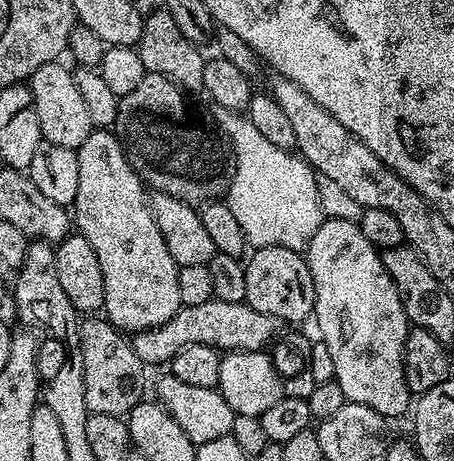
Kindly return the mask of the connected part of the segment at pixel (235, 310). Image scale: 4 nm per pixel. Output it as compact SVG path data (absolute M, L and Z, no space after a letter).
M213 298L204 305L181 306L175 313L175 317L171 317L171 321L167 321L163 325L152 327L146 331L132 332L131 342L135 349L135 357L139 357L141 363L146 365L161 363L161 365L165 365L175 357L175 353L179 353L179 349L187 349L187 345L211 345L216 351L222 353L226 351L265 351L268 348L268 343L276 337L277 330L282 330L282 327L281 320L275 317L267 317L267 313L259 313L245 303L219 301Z

